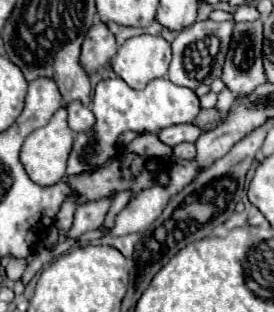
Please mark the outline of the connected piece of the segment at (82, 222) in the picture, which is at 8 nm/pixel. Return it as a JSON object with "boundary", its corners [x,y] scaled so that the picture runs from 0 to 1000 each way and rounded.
{"boundary":[[[380,635],[365,647],[321,647],[307,660],[285,660],[285,673],[270,686],[270,718],[263,718],[255,744],[241,750],[241,763],[285,769],[307,744],[350,737],[372,718],[401,654],[409,654],[409,635]]]}

